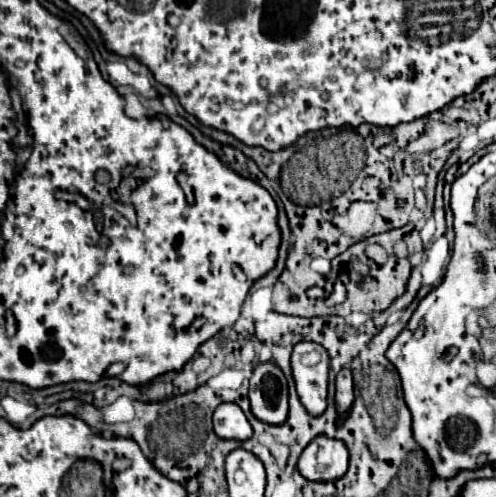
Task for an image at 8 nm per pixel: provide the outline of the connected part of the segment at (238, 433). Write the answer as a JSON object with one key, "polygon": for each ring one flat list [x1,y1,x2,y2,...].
{"polygon":[[222,402,214,412,214,432,226,440,246,440,252,436,252,426,240,406]]}

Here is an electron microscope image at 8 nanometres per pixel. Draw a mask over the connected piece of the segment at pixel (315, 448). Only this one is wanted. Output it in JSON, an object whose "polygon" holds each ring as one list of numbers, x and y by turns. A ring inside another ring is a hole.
{"polygon":[[318,434,302,452,298,470,308,480,336,480,348,468,348,448,336,438]]}

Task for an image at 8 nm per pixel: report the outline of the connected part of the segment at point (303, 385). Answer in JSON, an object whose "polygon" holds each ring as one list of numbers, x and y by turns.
{"polygon":[[298,342,292,352,292,374,296,390,304,408,318,416,326,410,328,402,328,352,316,342]]}

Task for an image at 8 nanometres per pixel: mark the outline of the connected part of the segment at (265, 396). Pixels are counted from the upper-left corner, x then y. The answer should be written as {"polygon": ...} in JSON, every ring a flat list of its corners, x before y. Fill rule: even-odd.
{"polygon":[[260,362,250,378,252,414,268,424,282,424,288,416,288,384,284,372,272,362]]}

